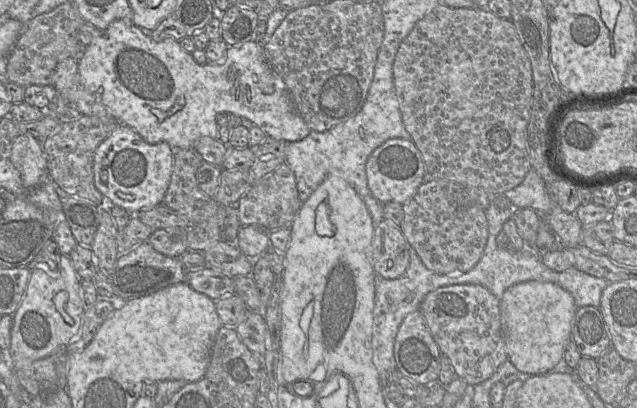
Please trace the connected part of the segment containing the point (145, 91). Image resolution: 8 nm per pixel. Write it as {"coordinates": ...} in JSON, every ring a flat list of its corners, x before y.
{"coordinates":[[119,19,112,22,106,29,99,30,98,35,85,48,84,53,79,59,79,74,85,88,102,102,110,114,119,123,133,128,146,142,150,144,164,141,169,143,173,148,194,148,195,141,202,136,218,138,216,116,219,113,232,113,237,116,244,117,259,127,266,136,283,142,300,141,307,137,307,135,311,132,304,119,296,111,290,92,283,79,266,61,263,45,260,42,255,42,253,40,247,41,238,46,228,47,223,60,218,63,207,62,205,64,198,64,191,53,182,49,179,41,176,39,169,37,162,41,155,41,148,32,136,26,132,21]]}

